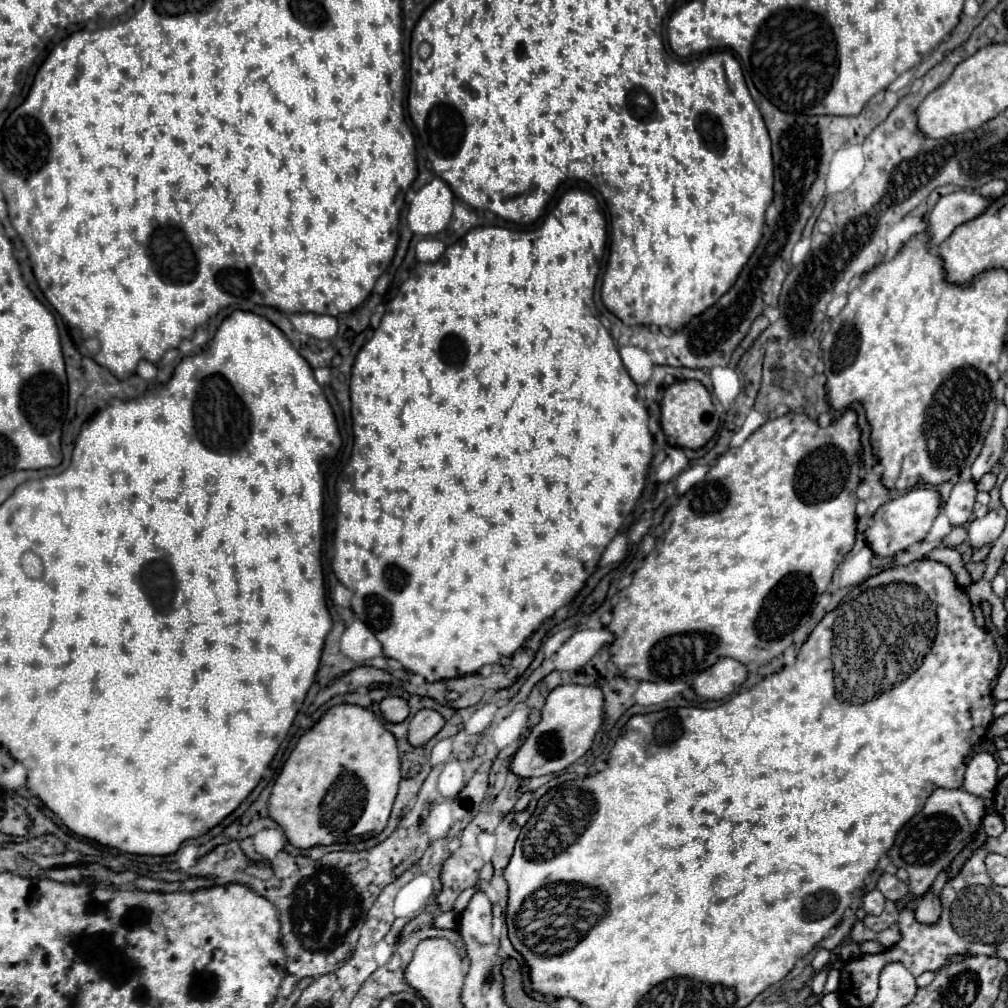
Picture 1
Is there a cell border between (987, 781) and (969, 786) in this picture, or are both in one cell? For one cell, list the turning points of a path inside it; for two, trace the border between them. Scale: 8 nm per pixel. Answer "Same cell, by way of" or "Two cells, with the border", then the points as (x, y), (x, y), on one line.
Same cell, by way of (979, 783)

